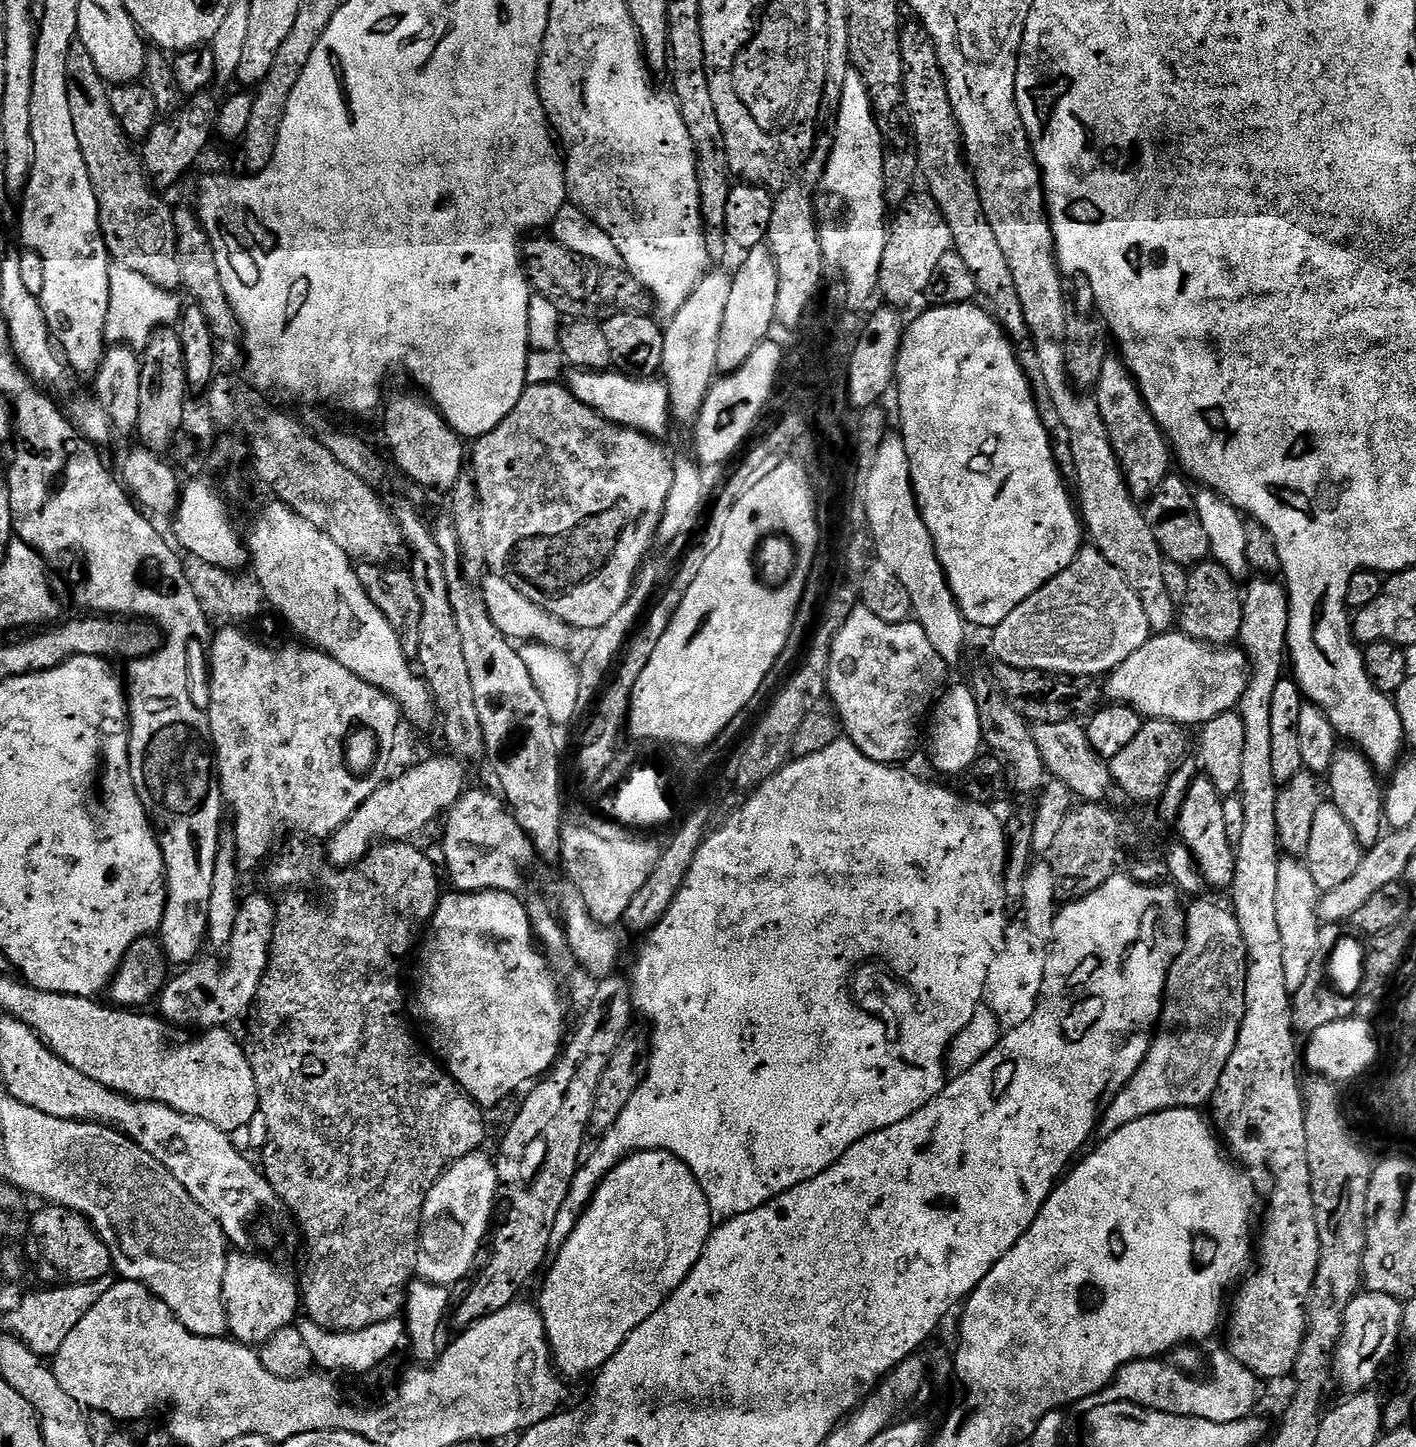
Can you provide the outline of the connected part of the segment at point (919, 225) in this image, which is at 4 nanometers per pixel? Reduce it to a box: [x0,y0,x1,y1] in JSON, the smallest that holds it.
[878,194,953,310]

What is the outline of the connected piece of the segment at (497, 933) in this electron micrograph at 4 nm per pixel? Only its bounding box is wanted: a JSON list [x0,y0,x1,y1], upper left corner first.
[416,890,564,1110]

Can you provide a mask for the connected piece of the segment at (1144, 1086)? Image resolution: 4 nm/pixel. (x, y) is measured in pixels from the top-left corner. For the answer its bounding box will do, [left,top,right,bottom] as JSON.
[1098,899,1248,1137]

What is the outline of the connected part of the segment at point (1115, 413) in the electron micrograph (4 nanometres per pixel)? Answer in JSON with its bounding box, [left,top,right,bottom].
[1094,355,1174,502]

